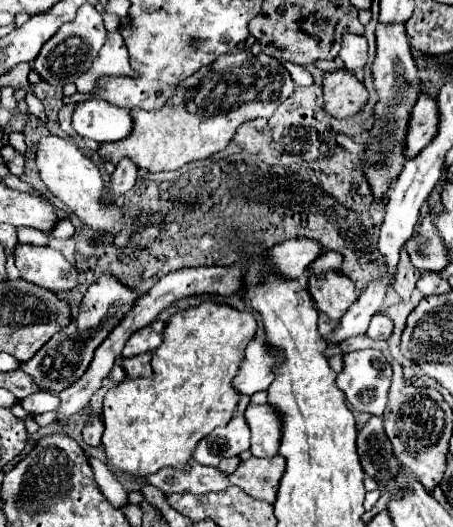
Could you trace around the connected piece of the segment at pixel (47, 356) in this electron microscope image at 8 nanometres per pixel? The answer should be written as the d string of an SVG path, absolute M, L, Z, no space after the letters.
M102 275L92 287L88 287L84 299L82 299L82 311L64 331L56 333L52 337L52 343L46 343L30 361L22 363L20 369L32 377L36 385L40 385L44 391L60 393L68 389L72 383L76 383L88 369L92 355L96 347L106 339L106 335L120 323L120 319L130 311L130 307L136 301L136 293L124 287L118 279L112 279L110 275Z

